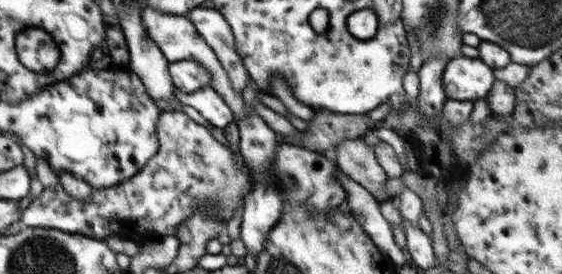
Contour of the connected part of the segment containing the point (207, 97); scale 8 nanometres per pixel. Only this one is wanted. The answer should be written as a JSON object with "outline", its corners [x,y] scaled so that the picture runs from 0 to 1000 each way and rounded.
{"outline":[[[377,314],[361,318],[345,339],[327,339],[311,318],[311,339],[320,376],[345,391],[367,442],[383,464],[402,467],[418,442],[416,409]]]}

